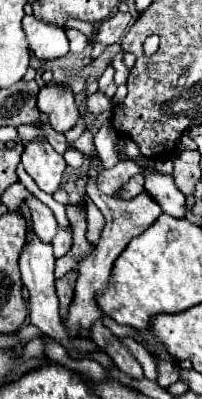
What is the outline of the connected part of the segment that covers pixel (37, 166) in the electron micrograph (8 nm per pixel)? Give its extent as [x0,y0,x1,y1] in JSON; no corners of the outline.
[22,139,66,195]

